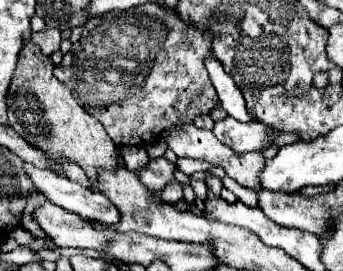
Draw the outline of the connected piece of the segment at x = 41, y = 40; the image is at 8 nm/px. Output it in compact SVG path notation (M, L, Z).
M46 29L42 33L32 33L32 41L42 49L44 55L52 55L54 51L60 51L60 29Z

